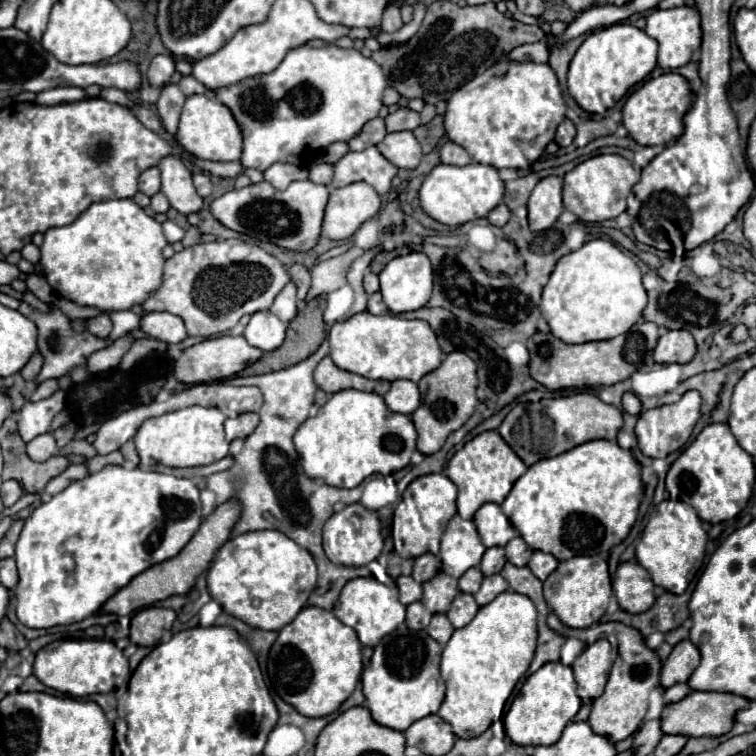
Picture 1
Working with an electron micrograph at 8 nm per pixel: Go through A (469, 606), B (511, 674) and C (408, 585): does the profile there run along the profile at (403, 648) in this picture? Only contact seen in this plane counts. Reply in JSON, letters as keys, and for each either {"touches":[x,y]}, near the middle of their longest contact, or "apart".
{"A":"apart","B":{"touches":[442,679]},"C":"apart"}

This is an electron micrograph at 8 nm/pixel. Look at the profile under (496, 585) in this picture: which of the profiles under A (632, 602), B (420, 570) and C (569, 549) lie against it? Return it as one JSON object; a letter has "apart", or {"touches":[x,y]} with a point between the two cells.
{"A":"apart","B":"apart","C":"apart"}

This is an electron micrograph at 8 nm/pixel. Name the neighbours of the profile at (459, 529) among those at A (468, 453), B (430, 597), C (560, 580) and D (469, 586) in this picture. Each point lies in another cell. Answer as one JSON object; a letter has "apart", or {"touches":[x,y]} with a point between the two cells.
{"A":{"touches":[463,517]},"B":{"touches":[448,574]},"C":"apart","D":{"touches":[466,571]}}

